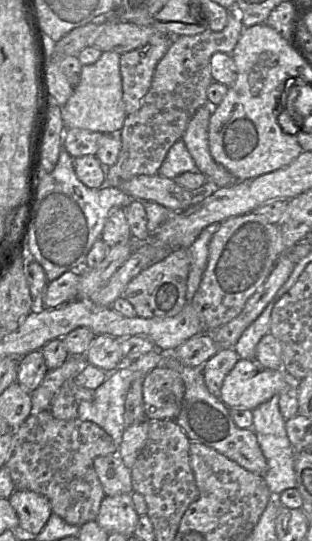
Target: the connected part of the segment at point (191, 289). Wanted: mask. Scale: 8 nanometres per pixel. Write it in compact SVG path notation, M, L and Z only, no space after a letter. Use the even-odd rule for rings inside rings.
M213 223L207 226L187 249L191 259L186 291L186 299L189 303L200 286L208 263L209 244L219 227L220 223Z

